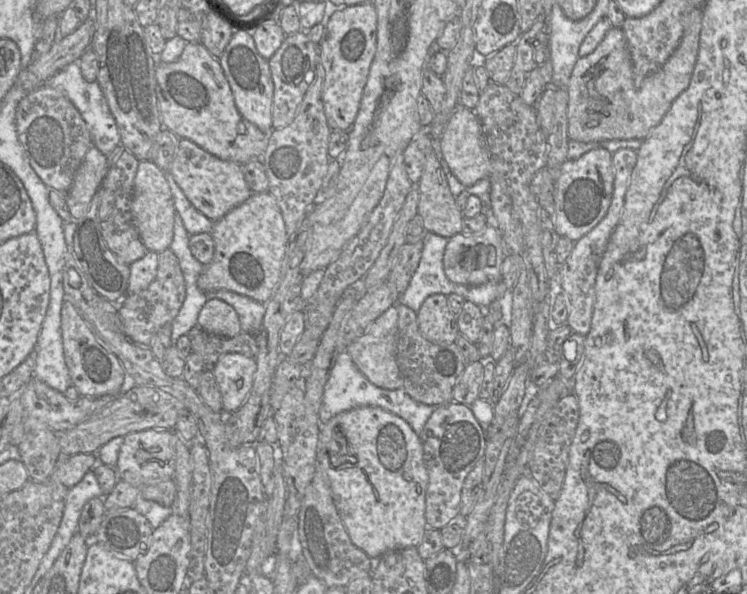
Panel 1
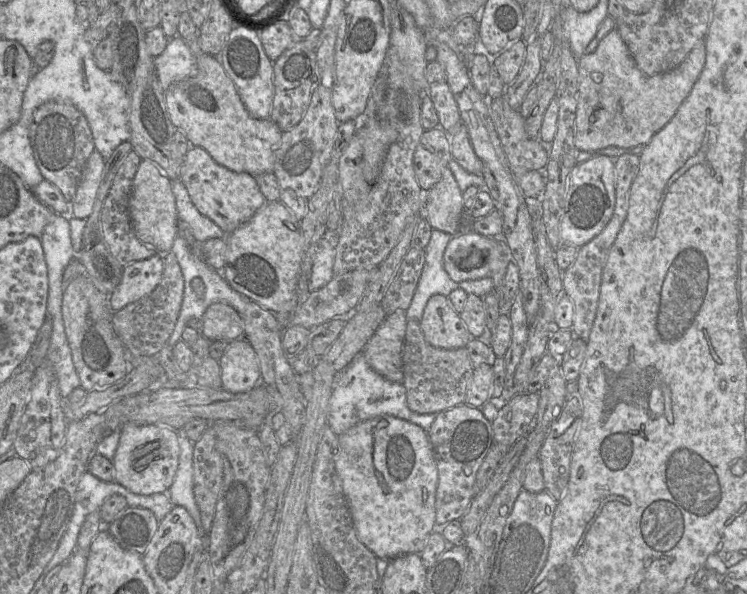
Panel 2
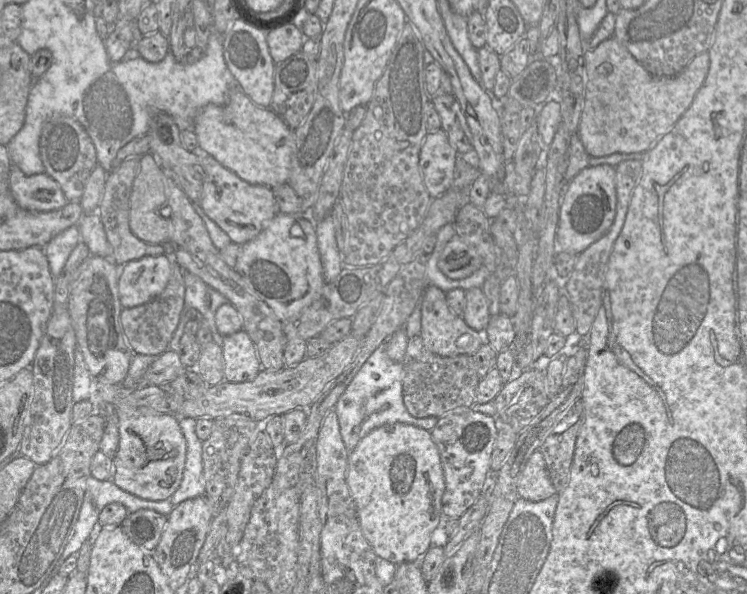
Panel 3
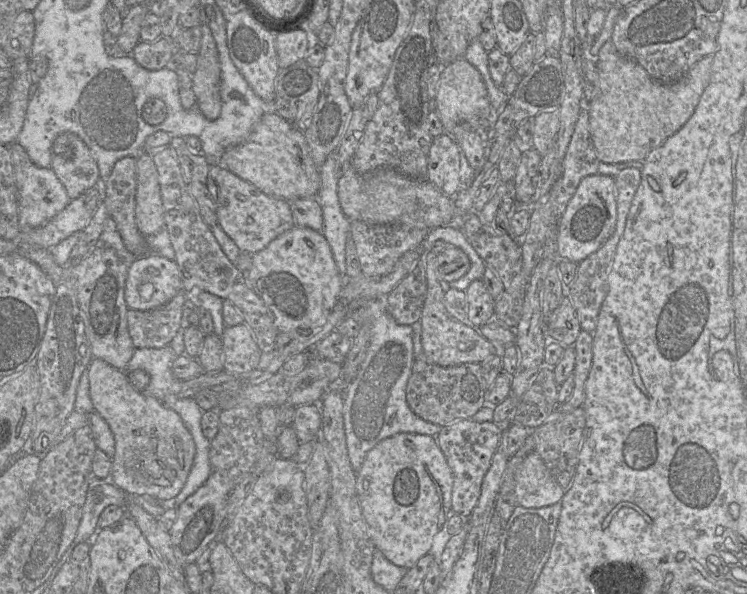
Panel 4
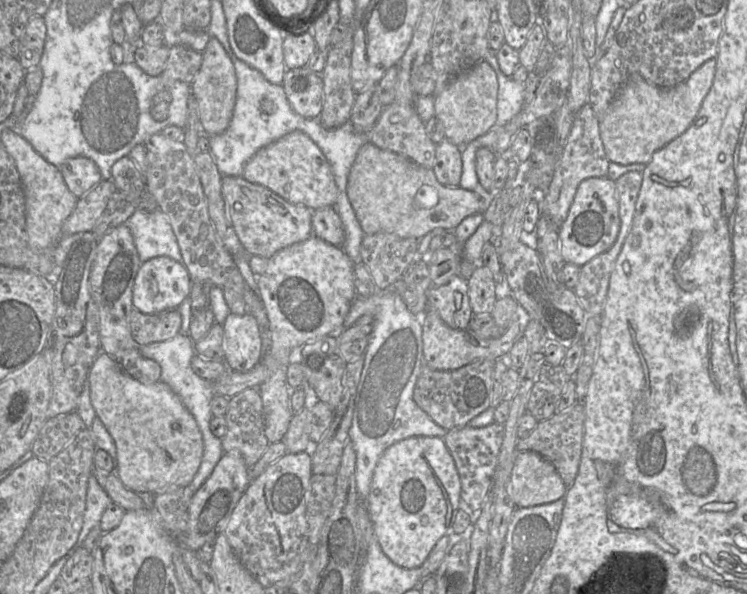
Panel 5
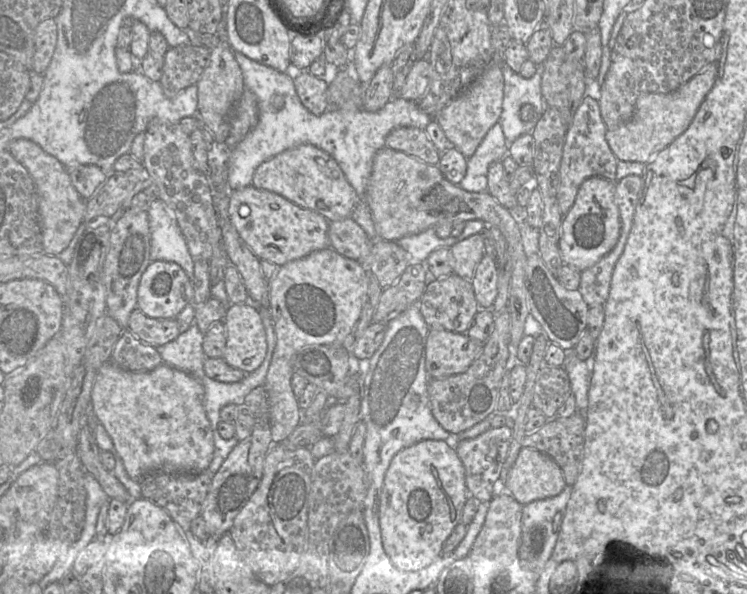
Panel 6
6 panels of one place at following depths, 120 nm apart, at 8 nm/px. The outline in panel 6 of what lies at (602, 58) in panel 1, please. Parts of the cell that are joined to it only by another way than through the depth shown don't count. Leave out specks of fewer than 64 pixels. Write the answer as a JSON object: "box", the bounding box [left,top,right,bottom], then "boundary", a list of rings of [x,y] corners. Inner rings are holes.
{"box":[606,64,718,163],"boundary":[[[717,64],[707,65],[675,91],[642,93],[631,118],[614,130],[607,130],[606,140],[618,160],[648,163],[669,146],[691,124],[699,108],[712,91],[718,77]]]}

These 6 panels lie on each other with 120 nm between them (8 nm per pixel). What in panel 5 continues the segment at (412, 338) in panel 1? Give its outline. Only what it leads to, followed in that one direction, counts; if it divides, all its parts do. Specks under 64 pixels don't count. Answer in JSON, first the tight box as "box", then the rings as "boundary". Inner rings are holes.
{"box":[413,359,494,430],"boundary":[[[477,359],[457,370],[438,371],[423,365],[413,391],[413,400],[430,418],[448,430],[467,426],[491,406],[494,359]]]}

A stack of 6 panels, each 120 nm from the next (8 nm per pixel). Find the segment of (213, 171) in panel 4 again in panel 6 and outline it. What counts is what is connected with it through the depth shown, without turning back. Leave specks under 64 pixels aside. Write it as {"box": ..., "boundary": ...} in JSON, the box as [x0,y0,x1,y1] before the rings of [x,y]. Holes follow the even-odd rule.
{"box":[228,185,330,266],"boundary":[[[253,185],[230,191],[228,215],[251,251],[260,260],[267,260],[278,266],[330,247],[329,221],[325,217],[302,208],[279,194]]]}

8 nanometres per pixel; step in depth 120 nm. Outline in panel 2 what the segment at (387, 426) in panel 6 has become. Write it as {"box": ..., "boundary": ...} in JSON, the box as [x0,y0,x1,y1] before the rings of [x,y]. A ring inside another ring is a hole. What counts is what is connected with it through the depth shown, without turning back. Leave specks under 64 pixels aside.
{"box":[327,353,437,435],"boundary":[[[360,353],[343,371],[336,373],[334,377],[327,424],[336,435],[341,435],[362,421],[383,415],[407,420],[428,432],[437,414],[417,414],[411,411],[407,406],[404,385],[383,378],[369,366]]]}

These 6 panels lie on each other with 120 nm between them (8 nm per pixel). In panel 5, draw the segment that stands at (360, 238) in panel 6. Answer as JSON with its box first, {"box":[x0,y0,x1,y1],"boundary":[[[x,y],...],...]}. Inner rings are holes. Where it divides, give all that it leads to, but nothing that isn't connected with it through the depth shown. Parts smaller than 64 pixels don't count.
{"box":[311,207,345,247],"boundary":[[[334,207],[313,210],[311,223],[313,235],[335,247],[342,247],[345,232],[342,221]]]}

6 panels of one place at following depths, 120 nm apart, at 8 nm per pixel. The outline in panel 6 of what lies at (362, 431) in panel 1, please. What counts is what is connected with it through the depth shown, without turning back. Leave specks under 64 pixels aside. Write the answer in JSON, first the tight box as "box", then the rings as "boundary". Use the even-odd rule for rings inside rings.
{"box":[379,440,469,571],"boundary":[[[422,440],[399,451],[392,459],[385,474],[384,484],[380,495],[379,520],[382,537],[382,544],[393,565],[401,571],[418,571],[432,564],[442,553],[443,544],[451,535],[453,529],[461,523],[464,505],[469,497],[466,486],[465,468],[458,454],[446,441],[443,440]]]}

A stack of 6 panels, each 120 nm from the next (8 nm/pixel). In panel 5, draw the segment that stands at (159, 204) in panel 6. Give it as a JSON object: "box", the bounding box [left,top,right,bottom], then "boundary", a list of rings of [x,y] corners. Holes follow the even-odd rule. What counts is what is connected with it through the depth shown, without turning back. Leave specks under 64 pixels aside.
{"box":[123,208,182,263],"boundary":[[[159,208],[137,209],[123,224],[129,227],[142,262],[166,256],[182,263],[181,251],[169,218]]]}

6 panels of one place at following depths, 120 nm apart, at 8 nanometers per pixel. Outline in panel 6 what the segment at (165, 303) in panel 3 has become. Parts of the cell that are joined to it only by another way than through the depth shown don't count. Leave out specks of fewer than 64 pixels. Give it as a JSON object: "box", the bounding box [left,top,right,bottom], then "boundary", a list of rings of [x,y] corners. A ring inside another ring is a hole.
{"box":[128,308,180,348],"boundary":[[[138,308],[130,315],[128,330],[142,342],[156,348],[173,341],[180,334],[176,318],[151,318]]]}

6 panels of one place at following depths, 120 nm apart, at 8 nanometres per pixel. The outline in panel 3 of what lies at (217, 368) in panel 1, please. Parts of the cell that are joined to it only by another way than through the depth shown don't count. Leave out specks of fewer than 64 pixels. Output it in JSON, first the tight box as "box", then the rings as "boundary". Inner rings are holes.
{"box":[223,329,262,382],"boundary":[[[244,329],[225,336],[223,340],[224,380],[249,382],[262,370],[256,348]]]}

